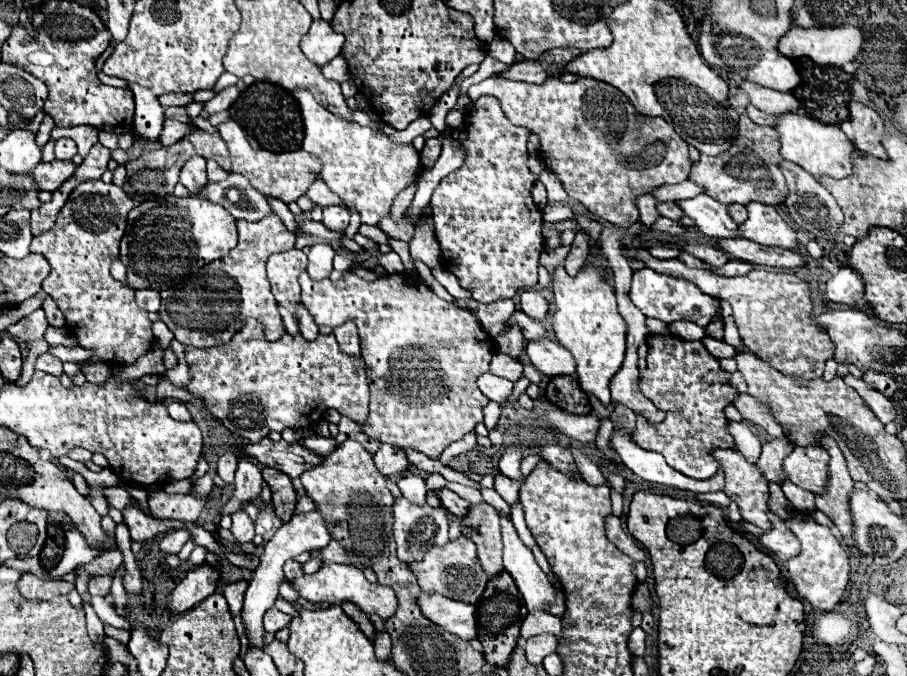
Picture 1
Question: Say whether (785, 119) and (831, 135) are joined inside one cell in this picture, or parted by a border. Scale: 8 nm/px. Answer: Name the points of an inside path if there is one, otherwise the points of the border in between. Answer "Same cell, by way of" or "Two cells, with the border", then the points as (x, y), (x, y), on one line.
Same cell, by way of (808, 130)

